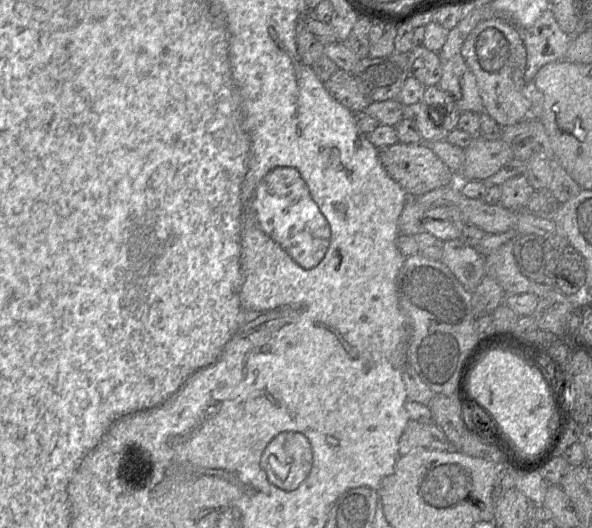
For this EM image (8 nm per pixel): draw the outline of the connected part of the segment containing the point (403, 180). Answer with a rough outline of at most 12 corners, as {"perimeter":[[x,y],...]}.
{"perimeter":[[424,142],[380,149],[409,198],[457,183]]}

